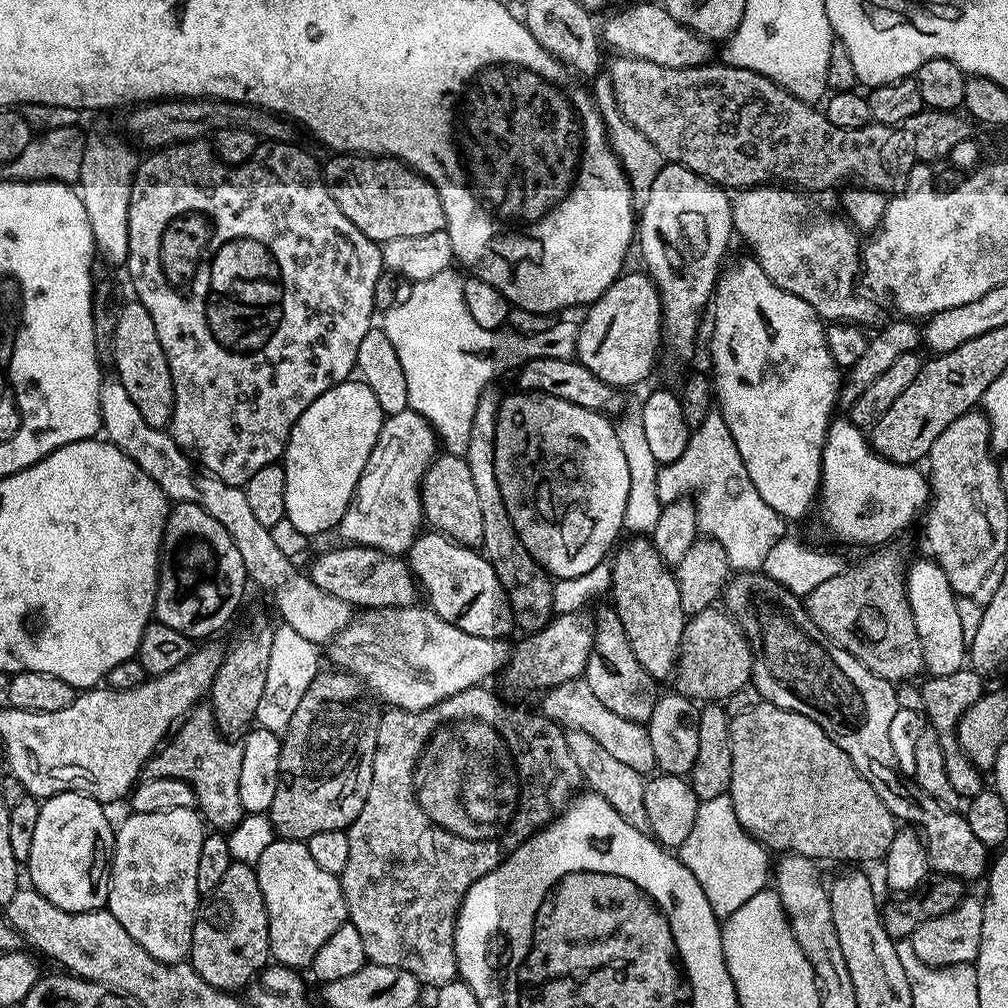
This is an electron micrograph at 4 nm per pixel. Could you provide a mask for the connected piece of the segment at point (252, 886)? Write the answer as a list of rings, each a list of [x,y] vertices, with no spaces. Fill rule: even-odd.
[[[234,862],[212,889],[194,922],[191,966],[210,986],[235,993],[247,989],[269,960],[268,915],[258,874],[251,863]]]

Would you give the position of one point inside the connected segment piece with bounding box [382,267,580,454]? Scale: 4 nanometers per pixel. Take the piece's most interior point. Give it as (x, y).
(449, 360)

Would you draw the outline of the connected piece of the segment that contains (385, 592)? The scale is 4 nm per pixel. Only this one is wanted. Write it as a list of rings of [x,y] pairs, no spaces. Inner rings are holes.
[[[345,545],[320,555],[308,575],[324,593],[333,594],[354,608],[369,604],[372,610],[399,608],[413,603],[418,584],[407,563],[399,555],[385,554],[371,548]]]

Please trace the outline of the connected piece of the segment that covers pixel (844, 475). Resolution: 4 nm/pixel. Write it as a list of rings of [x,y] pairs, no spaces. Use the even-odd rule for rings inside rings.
[[[843,422],[844,424],[829,423],[828,433],[824,439],[826,447],[822,450],[822,470],[820,471],[820,491],[818,493],[818,512],[820,508],[820,516],[825,520],[824,524],[837,536],[840,540],[845,540],[848,544],[876,544],[872,546],[884,546],[889,543],[891,536],[896,535],[900,528],[904,528],[908,524],[908,520],[912,520],[916,515],[919,517],[926,508],[926,489],[928,488],[928,477],[921,469],[911,464],[895,464],[893,460],[887,460],[885,456],[877,456],[876,451],[871,448],[869,441],[866,439],[865,433],[858,426],[854,426],[851,422]]]

